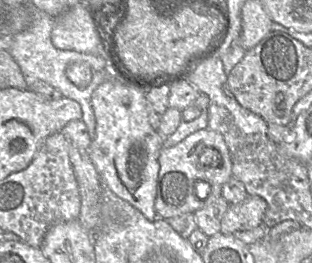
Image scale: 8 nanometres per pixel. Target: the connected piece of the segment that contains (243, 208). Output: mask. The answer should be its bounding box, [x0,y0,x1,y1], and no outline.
[220,196,266,235]

